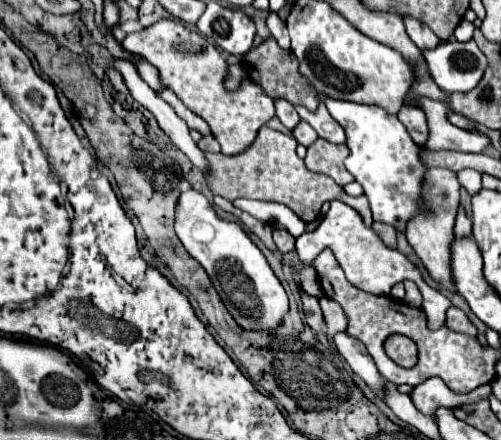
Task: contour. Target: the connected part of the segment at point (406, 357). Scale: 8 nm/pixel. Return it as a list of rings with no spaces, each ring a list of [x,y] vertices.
[[[404,335],[388,337],[386,341],[386,353],[390,359],[394,359],[400,367],[412,367],[418,359],[418,347],[412,339]]]

